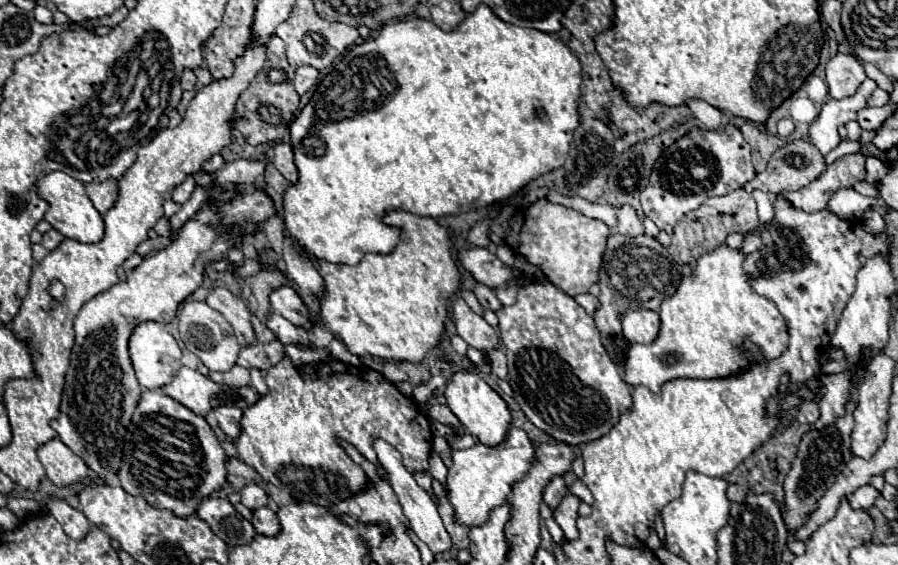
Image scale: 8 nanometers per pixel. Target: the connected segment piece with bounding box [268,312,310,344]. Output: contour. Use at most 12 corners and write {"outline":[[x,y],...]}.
{"outline":[[278,314],[268,328],[282,344],[310,344],[306,330]]}

